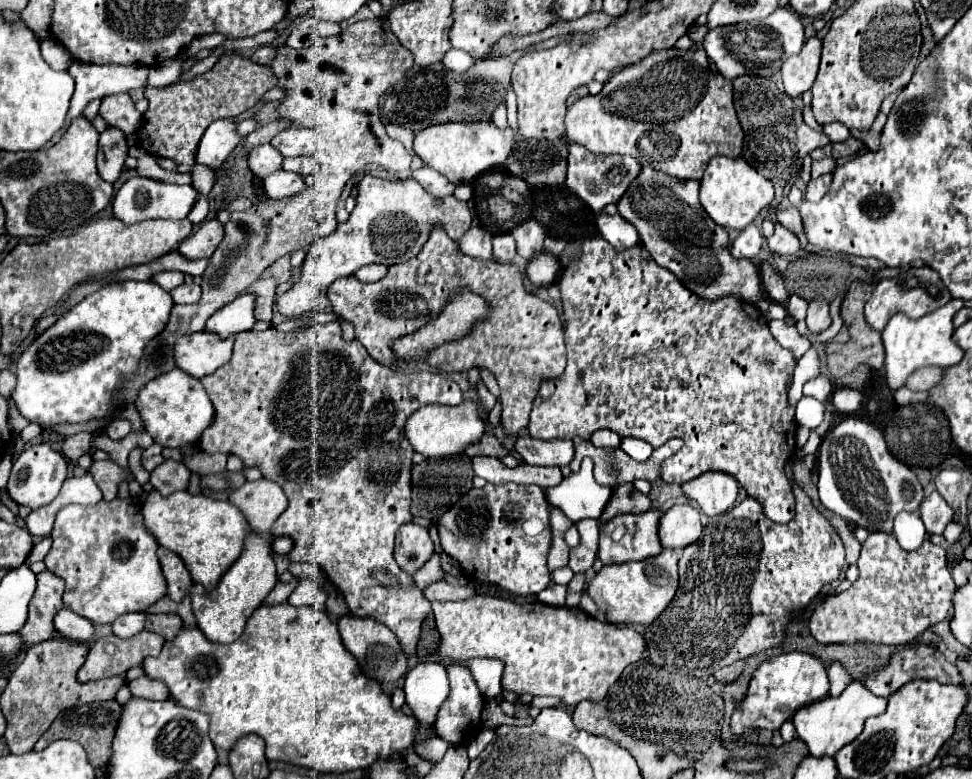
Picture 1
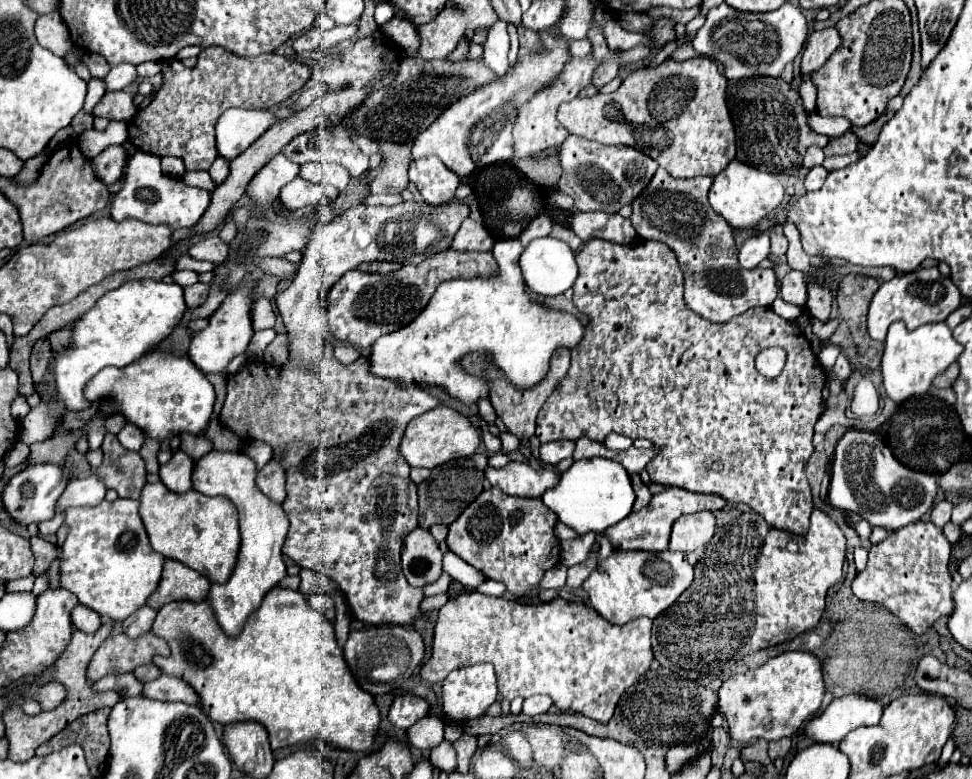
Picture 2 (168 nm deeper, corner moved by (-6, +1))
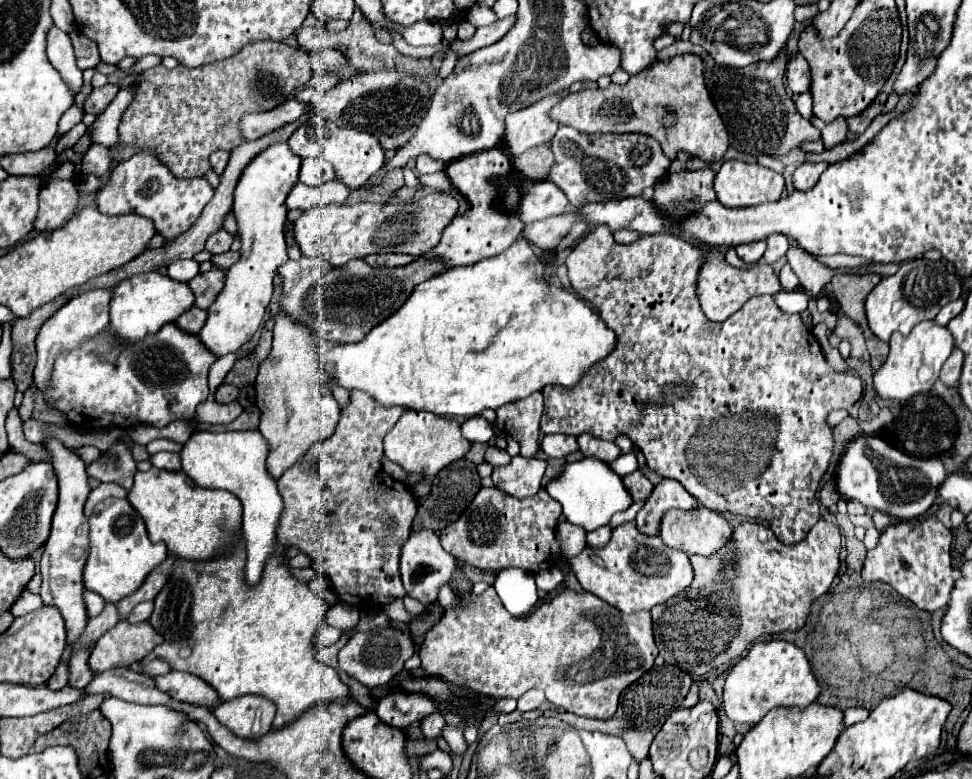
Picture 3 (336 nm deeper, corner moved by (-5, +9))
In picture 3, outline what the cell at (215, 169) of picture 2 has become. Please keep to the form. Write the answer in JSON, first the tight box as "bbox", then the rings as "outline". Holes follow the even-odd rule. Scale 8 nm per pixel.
{"bbox":[209,151,229,175],"outline":[[[215,151],[215,153],[211,153],[209,159],[211,159],[211,169],[217,175],[221,175],[223,169],[225,169],[225,165],[227,165],[227,161],[229,161],[229,151]]]}

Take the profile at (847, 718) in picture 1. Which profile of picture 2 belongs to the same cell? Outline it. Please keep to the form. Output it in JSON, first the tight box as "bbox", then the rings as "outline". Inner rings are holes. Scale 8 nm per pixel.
{"bbox":[806,695,882,743],"outline":[[[844,695],[844,697],[838,697],[834,699],[826,711],[812,719],[808,725],[806,725],[806,735],[810,735],[814,741],[822,741],[822,743],[840,743],[850,731],[862,727],[862,725],[874,725],[878,723],[882,717],[882,705],[866,695]]]}

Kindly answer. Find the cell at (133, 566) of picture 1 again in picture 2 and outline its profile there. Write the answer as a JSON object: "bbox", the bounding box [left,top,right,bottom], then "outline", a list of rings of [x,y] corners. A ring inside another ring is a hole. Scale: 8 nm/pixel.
{"bbox":[60,499,164,621],"outline":[[[116,499],[114,503],[102,501],[96,507],[72,507],[66,511],[66,523],[70,525],[70,531],[62,545],[60,585],[72,591],[82,605],[94,609],[102,619],[124,621],[130,613],[134,613],[134,609],[146,603],[162,575],[164,557],[150,547],[146,529],[138,515],[138,505],[140,503],[134,499]]]}

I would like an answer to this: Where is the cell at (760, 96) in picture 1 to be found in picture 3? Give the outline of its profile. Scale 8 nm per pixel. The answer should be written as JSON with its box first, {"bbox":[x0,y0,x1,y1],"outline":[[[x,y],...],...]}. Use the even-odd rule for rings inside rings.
{"bbox":[657,39,821,159],"outline":[[[677,39],[667,49],[661,49],[657,53],[657,59],[665,61],[669,57],[681,55],[681,53],[697,53],[705,61],[705,81],[709,87],[709,93],[719,109],[721,119],[725,121],[725,127],[729,131],[729,143],[741,153],[759,157],[769,155],[773,159],[785,157],[791,149],[795,149],[801,141],[819,141],[821,133],[819,129],[803,119],[795,107],[795,101],[787,95],[785,89],[785,73],[787,73],[787,53],[781,51],[781,57],[775,57],[773,61],[759,61],[753,65],[747,65],[743,69],[723,67],[713,61],[713,57],[707,57],[707,53],[693,45],[691,41]]]}

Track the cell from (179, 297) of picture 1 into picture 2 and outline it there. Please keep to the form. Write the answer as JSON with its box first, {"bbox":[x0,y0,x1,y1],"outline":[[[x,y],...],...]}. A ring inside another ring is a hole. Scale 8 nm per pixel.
{"bbox":[184,283,208,309],"outline":[[[194,283],[190,287],[184,287],[184,299],[188,309],[198,309],[198,305],[204,305],[206,297],[208,297],[208,285],[204,283]]]}

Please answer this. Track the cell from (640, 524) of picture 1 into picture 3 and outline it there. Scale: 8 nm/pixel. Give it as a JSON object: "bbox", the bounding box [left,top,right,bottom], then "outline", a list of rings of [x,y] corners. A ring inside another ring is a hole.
{"bbox":[635,479,703,535],"outline":[[[663,479],[639,509],[635,525],[643,535],[659,535],[659,525],[669,509],[699,509],[703,507],[679,481]]]}

